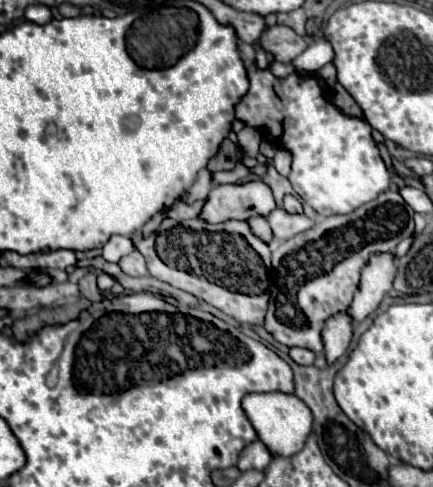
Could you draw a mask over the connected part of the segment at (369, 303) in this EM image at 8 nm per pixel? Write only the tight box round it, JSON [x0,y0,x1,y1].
[347,253,395,325]

